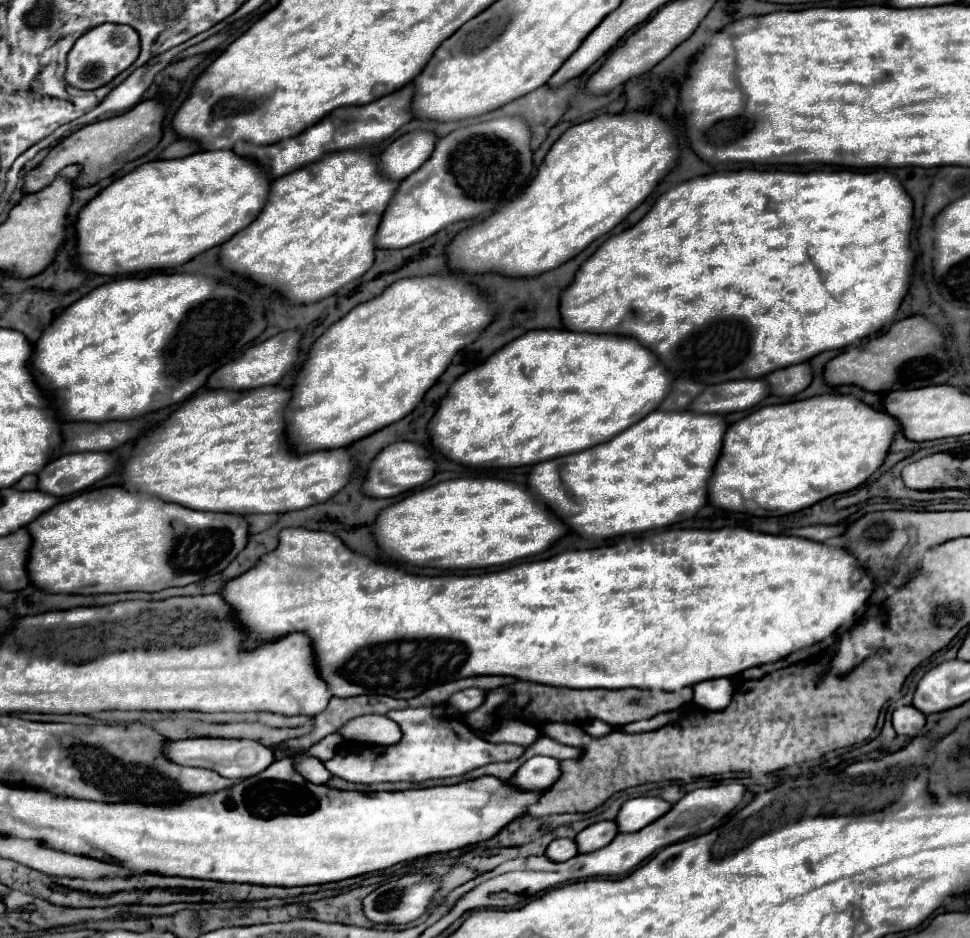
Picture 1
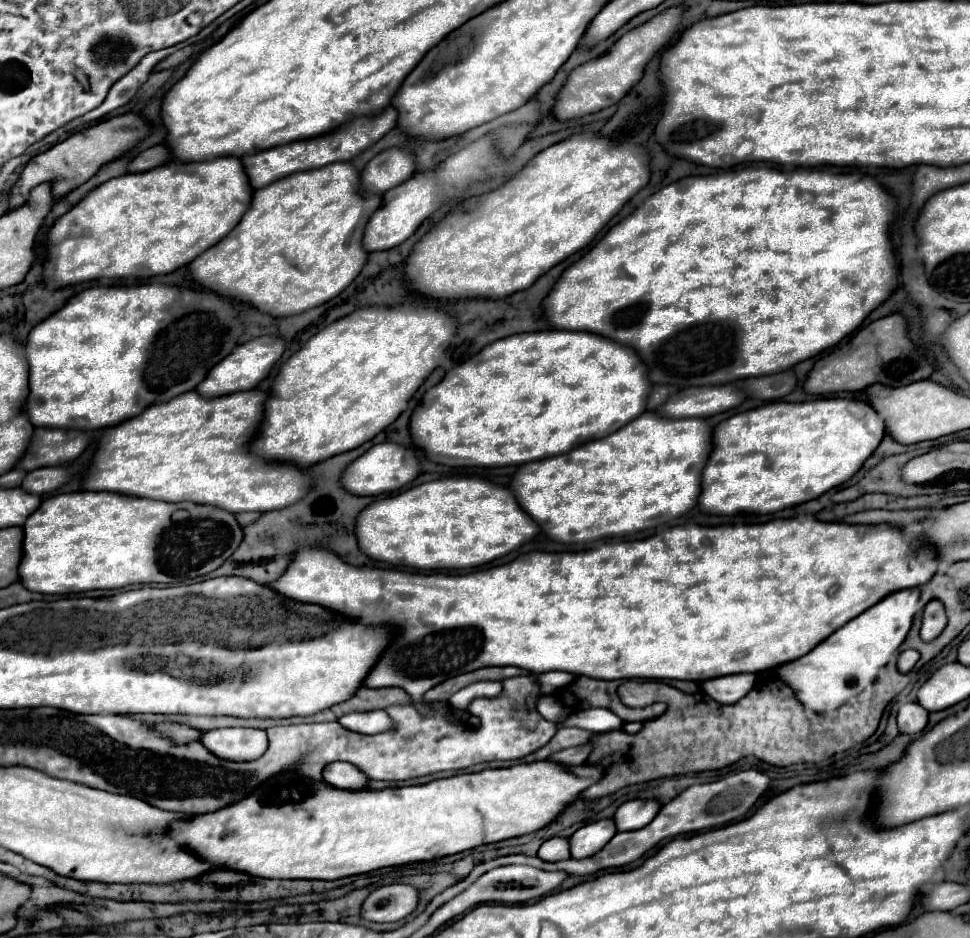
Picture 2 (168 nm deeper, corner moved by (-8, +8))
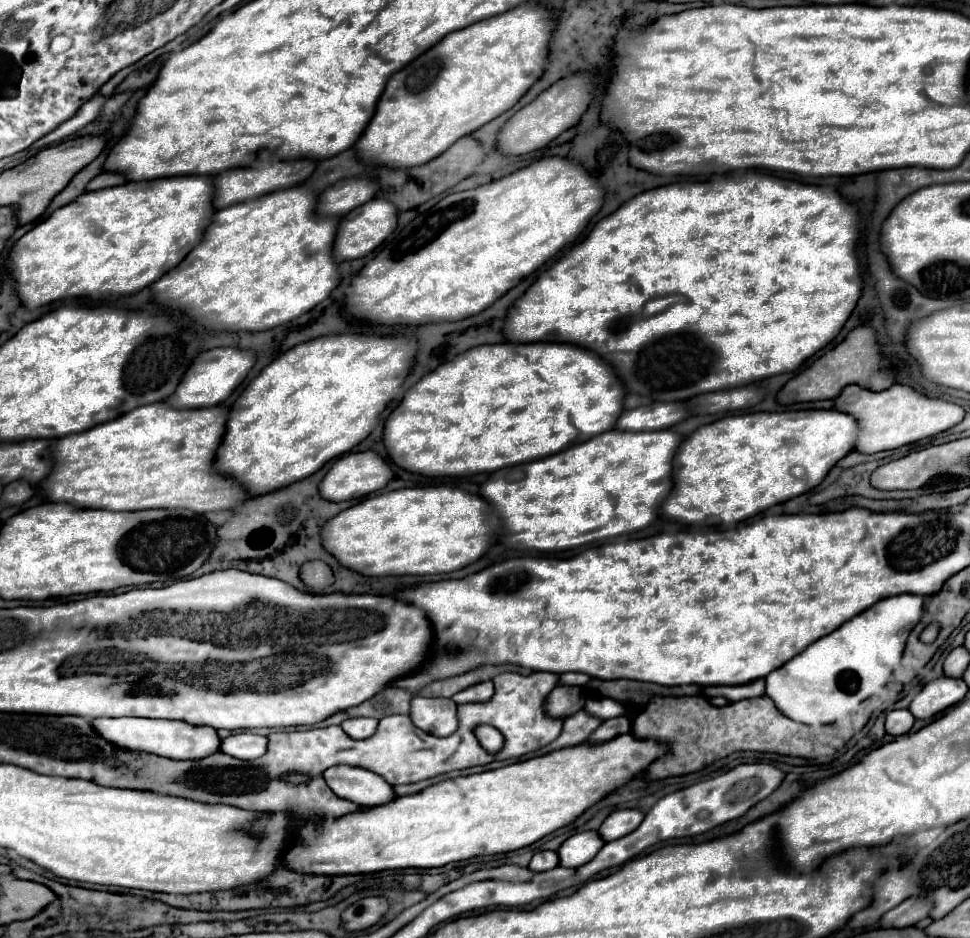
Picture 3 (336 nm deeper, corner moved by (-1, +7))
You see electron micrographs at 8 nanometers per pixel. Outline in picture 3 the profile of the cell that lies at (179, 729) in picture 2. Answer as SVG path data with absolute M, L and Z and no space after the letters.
M119 717L119 719L97 719L91 721L91 725L97 729L97 733L101 733L101 737L109 737L109 741L113 741L123 749L141 749L147 753L157 753L161 757L173 757L173 759L205 757L205 753L215 753L219 745L219 737L213 727L197 727L185 721Z

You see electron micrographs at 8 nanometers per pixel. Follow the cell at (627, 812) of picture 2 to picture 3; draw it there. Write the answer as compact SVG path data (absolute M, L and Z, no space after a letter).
M617 809L603 821L603 825L599 827L599 833L605 841L615 841L619 837L625 837L633 829L637 829L643 817L645 815L639 809Z

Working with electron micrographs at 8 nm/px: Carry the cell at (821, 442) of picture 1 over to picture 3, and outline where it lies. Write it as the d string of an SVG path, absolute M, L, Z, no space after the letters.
M801 409L783 413L743 413L729 415L691 433L673 459L673 493L661 505L661 515L685 525L733 525L785 503L817 487L827 473L849 455L857 443L859 421L843 411Z

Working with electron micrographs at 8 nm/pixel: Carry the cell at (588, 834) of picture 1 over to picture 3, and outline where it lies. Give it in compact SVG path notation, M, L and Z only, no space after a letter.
M579 831L559 847L559 865L581 867L591 861L605 841L597 831Z

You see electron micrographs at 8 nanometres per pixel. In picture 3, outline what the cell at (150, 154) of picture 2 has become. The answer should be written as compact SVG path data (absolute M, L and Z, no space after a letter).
M105 171L101 175L97 175L89 185L87 185L87 191L97 191L97 189L105 189L105 187L113 187L113 185L121 185L125 183L125 175L123 173L115 173L115 171Z

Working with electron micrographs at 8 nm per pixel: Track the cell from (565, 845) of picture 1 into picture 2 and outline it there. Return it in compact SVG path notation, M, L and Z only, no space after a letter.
M550 838L546 840L540 850L538 850L538 858L548 860L548 862L556 862L556 860L568 860L570 858L570 846L566 838Z

